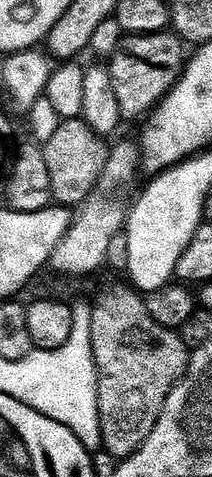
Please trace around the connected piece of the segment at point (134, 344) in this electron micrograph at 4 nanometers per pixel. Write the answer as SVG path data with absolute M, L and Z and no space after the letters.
M131 286L106 288L91 308L102 447L116 461L123 461L160 427L166 397L188 372L190 349L175 330L163 327L150 315L145 296Z

